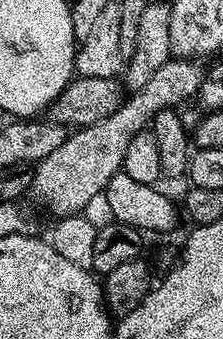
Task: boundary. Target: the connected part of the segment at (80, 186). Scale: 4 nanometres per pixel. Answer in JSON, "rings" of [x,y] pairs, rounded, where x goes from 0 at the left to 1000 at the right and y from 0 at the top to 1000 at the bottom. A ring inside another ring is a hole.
{"rings":[[[767,171],[641,260],[596,268],[525,327],[430,366],[300,392],[287,425],[152,490],[135,572],[247,646],[372,628],[426,572],[471,563],[502,519],[543,504],[578,416],[659,381],[722,327],[776,322],[839,286],[865,292],[919,230],[910,192],[865,174]]]}

